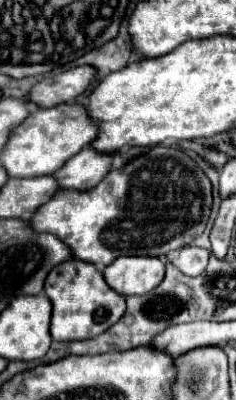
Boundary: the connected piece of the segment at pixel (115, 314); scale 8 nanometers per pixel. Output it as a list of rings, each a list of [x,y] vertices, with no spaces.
[[[74,258],[52,268],[52,272],[46,278],[44,292],[52,302],[50,334],[58,342],[94,338],[106,332],[112,324],[116,324],[116,320],[120,320],[122,314],[126,312],[124,296],[108,288],[100,268],[94,264],[86,264],[82,260],[74,260]]]

